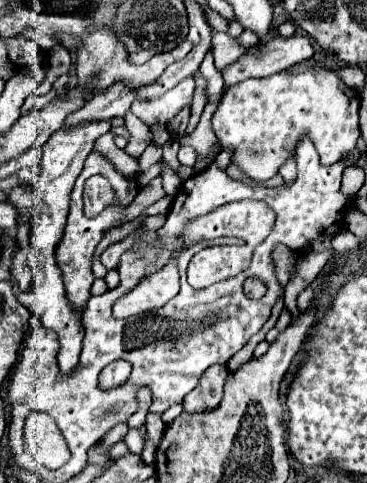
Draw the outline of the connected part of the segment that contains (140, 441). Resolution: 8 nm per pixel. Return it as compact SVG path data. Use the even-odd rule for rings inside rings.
M134 429L128 431L124 443L128 445L128 449L130 449L134 455L140 455L142 449L144 449L144 437L142 437L138 431L134 431Z

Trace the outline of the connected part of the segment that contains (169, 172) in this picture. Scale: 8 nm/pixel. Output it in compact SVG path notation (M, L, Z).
M164 167L161 178L166 194L175 196L182 185L180 178L170 167Z

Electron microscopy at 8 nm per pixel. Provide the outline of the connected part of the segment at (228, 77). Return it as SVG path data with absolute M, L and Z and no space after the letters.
M276 37L274 41L262 43L258 49L246 51L242 57L222 71L226 85L236 85L248 77L266 77L288 69L304 59L312 57L312 45L308 37Z

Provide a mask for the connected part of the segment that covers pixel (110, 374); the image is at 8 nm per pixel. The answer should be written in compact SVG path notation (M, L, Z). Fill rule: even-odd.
M114 361L112 365L108 365L102 373L100 373L100 387L102 389L112 389L118 385L124 385L126 379L130 377L130 363L126 361Z

